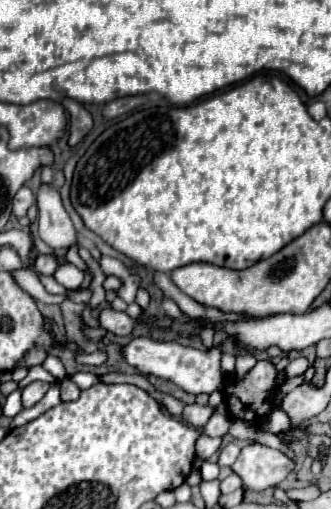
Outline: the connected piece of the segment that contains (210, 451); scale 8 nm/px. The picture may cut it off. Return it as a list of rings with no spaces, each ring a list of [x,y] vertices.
[[[200,437],[198,443],[196,443],[196,455],[202,461],[206,461],[208,457],[212,457],[220,449],[220,443],[222,443],[220,437],[216,437],[216,439],[212,439],[212,437]]]

